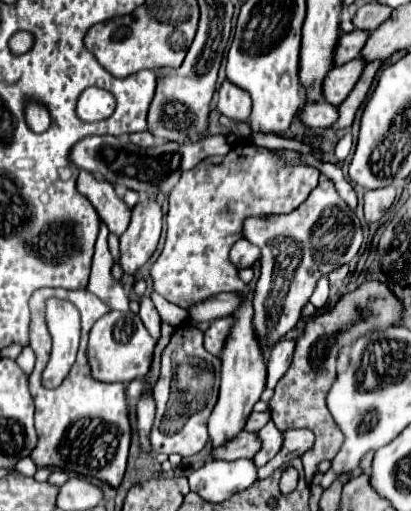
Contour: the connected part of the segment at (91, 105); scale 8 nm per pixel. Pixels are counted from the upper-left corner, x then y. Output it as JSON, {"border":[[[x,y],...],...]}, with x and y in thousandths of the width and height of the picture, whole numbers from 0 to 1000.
{"border":[[[217,170],[207,180],[197,180],[182,207],[182,219],[202,239],[246,235],[246,227],[270,227],[275,215],[280,215],[275,186],[231,170]]]}

